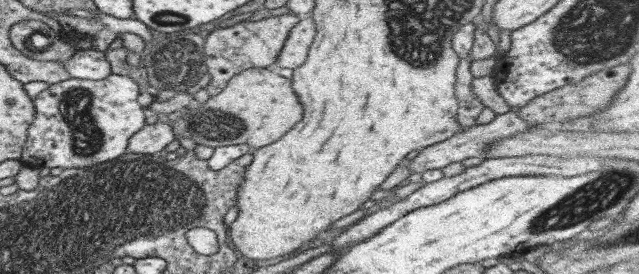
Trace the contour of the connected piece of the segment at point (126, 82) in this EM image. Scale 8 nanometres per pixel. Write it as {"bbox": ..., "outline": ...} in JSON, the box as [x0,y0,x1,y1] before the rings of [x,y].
{"bbox":[19,74,146,168],"outline":[[[112,74],[107,75],[102,81],[89,79],[68,78],[64,81],[49,84],[32,99],[35,116],[27,128],[27,138],[23,146],[19,161],[30,168],[43,167],[61,168],[89,168],[126,155],[129,137],[144,126],[146,110],[137,104],[139,95],[138,86],[127,76]]]}

